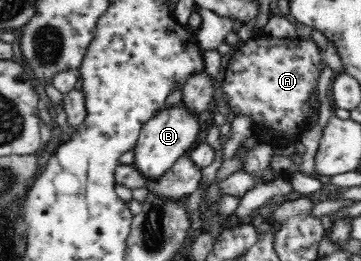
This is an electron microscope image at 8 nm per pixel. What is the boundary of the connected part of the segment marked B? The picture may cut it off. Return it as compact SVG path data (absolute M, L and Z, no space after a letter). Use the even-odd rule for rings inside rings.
M180 104L170 109L160 109L140 131L133 148L132 167L146 179L146 183L154 184L160 180L177 163L177 160L195 145L196 136L200 132L200 124L196 115L190 115L188 109Z

